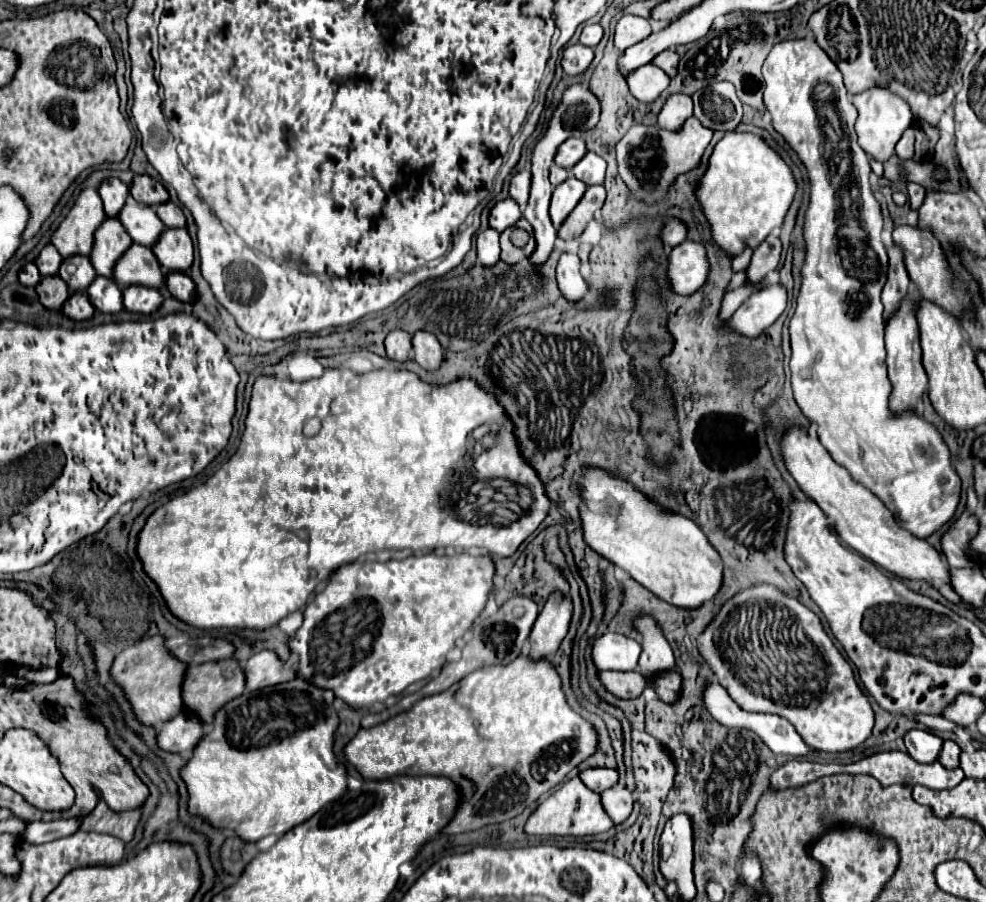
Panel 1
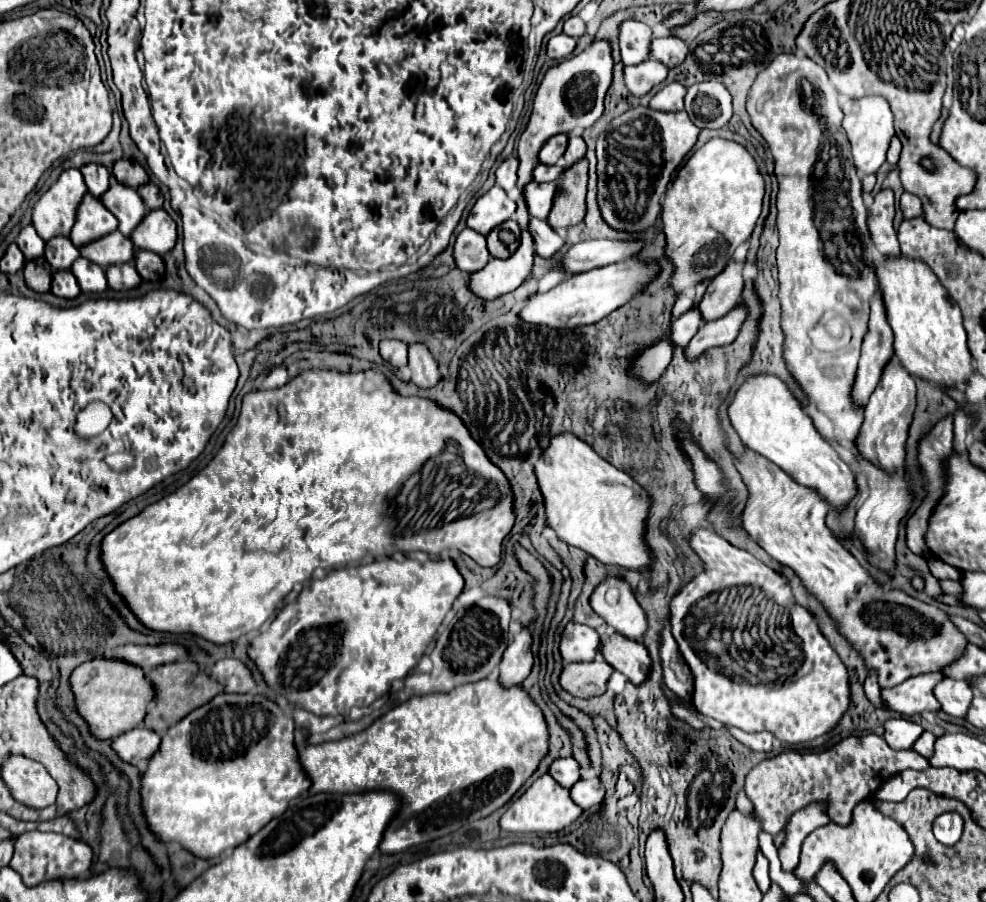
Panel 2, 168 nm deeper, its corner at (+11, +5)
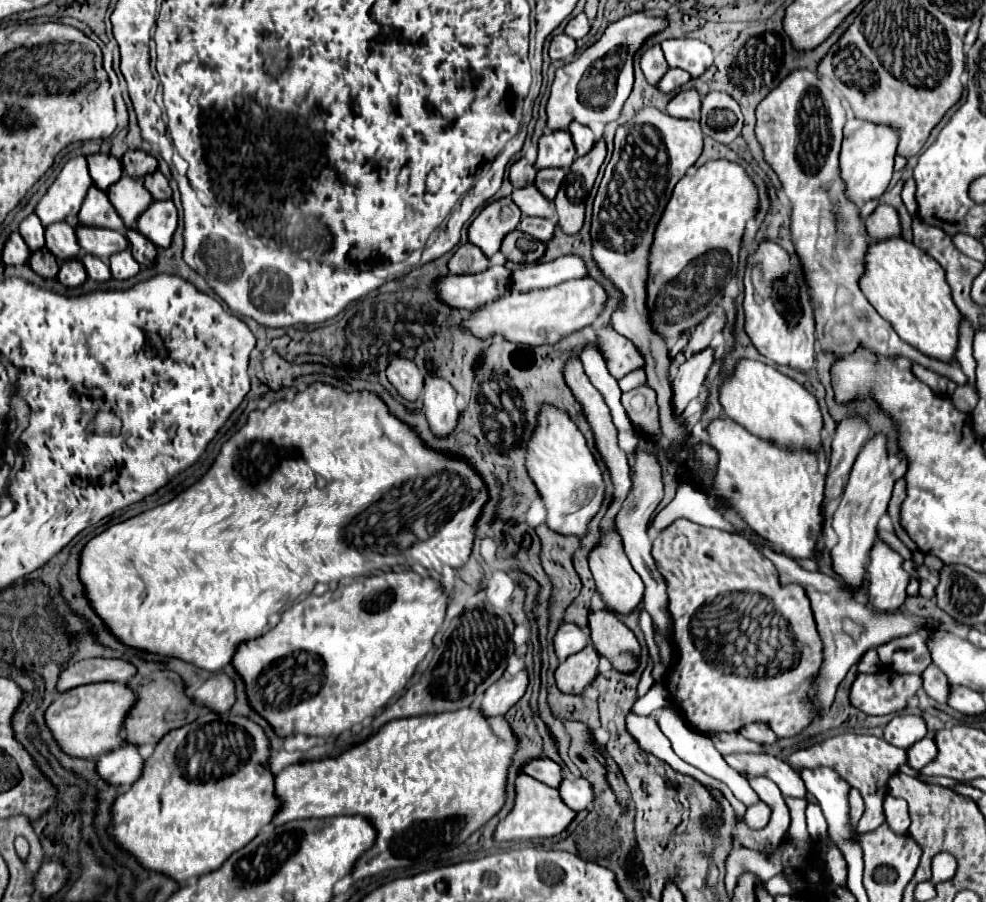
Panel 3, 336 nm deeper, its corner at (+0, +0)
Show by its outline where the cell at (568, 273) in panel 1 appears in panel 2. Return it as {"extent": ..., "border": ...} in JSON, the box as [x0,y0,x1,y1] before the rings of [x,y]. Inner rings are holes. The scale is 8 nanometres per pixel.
{"extent":[528,217,564,259],"border":[[[530,217],[528,231],[532,233],[534,239],[534,251],[544,259],[552,259],[554,253],[558,253],[560,247],[564,245],[562,235],[556,229],[552,229],[546,221],[540,221],[536,217]]]}

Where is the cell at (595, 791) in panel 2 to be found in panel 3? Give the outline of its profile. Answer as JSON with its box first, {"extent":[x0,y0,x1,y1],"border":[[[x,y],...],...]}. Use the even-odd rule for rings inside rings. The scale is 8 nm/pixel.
{"extent":[559,772,595,812],"border":[[[567,772],[567,778],[563,780],[563,784],[559,786],[561,798],[567,806],[571,806],[575,812],[579,810],[587,810],[595,798],[595,790],[593,786],[581,778],[581,776],[573,776],[571,772]]]}

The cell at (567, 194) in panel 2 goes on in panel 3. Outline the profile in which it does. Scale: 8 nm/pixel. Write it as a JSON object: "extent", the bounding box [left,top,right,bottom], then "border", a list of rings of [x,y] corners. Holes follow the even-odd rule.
{"extent":[553,140,607,234],"border":[[[599,140],[587,156],[577,158],[571,164],[559,188],[559,194],[553,200],[559,216],[559,226],[565,234],[577,234],[583,228],[585,198],[593,188],[593,180],[597,178],[597,172],[605,160],[605,154],[607,154],[605,142]]]}

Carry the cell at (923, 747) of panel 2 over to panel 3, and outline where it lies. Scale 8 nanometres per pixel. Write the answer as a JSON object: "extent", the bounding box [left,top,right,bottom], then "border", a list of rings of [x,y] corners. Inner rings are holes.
{"extent":[907,734,937,770],"border":[[[929,734],[929,736],[925,736],[923,740],[919,740],[917,744],[913,744],[907,750],[907,760],[909,760],[911,768],[921,770],[923,766],[927,766],[927,762],[935,760],[935,754],[937,754],[937,746],[935,746],[933,736]]]}

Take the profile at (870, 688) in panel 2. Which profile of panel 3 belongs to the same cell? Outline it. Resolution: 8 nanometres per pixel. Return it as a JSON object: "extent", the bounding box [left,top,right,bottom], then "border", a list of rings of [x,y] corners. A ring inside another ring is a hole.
{"extent":[857,650,881,674],"border":[[[869,650],[861,660],[859,660],[859,664],[857,664],[857,668],[859,668],[859,672],[863,672],[863,674],[877,674],[877,672],[881,672],[881,660],[879,660],[879,654],[877,654],[877,650]]]}

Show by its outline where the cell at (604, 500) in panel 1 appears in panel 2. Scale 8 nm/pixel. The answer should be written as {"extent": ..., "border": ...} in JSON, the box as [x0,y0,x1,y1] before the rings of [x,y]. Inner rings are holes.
{"extent":[534,433,652,571],"border":[[[560,433],[550,439],[550,445],[542,451],[540,459],[534,465],[534,473],[544,497],[546,523],[556,531],[556,535],[564,543],[590,553],[592,557],[600,559],[606,565],[624,565],[630,569],[644,571],[652,563],[650,553],[646,545],[642,543],[644,521],[650,509],[650,501],[648,501],[646,491],[630,475],[612,467],[598,453],[594,453],[594,449],[588,443],[580,441],[572,433]]]}

